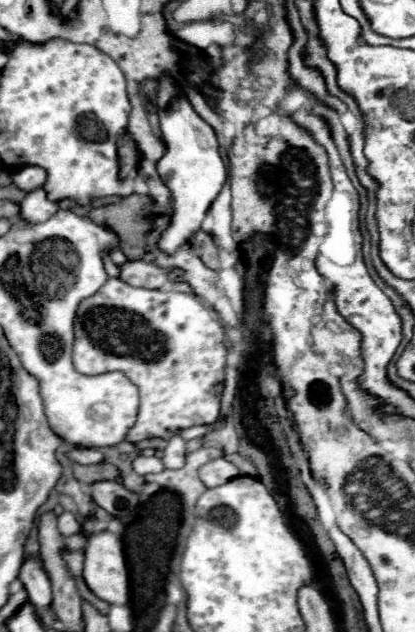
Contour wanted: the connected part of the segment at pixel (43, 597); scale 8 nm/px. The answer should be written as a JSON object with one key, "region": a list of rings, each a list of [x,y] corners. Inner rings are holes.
{"region":[[[27,559],[19,573],[21,583],[25,583],[25,589],[29,591],[29,599],[33,607],[45,615],[51,609],[53,595],[51,595],[51,583],[47,573],[41,569],[41,565],[35,559]]]}

